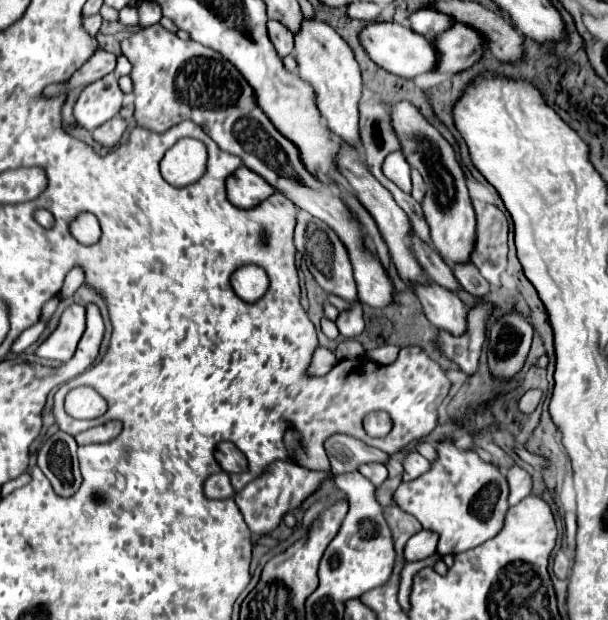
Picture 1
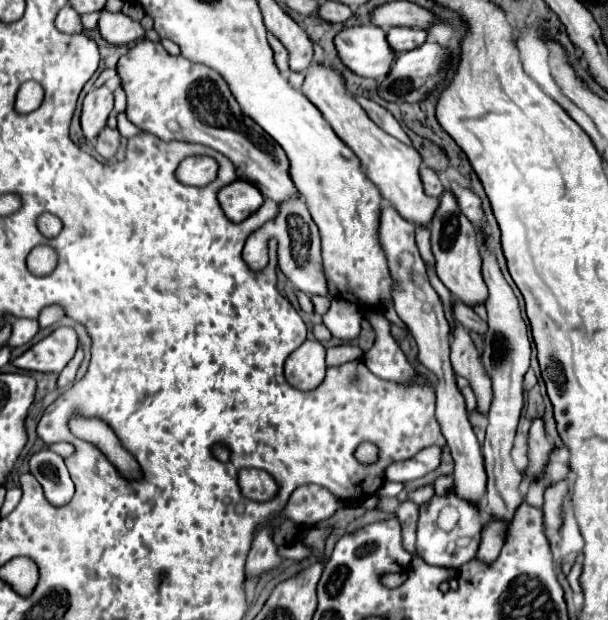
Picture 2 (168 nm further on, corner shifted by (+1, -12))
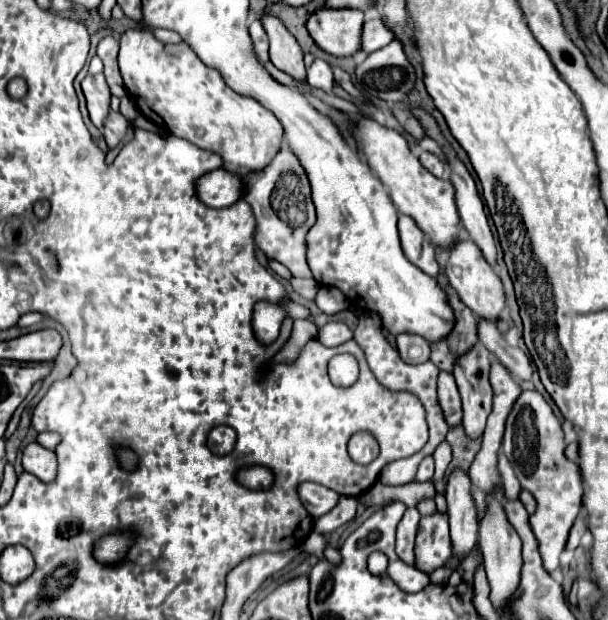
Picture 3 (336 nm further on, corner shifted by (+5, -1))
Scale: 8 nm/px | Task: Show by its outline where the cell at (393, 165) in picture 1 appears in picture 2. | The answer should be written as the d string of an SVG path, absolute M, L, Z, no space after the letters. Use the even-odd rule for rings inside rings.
M311 62L309 70L305 74L301 92L321 110L323 118L329 122L333 132L359 156L365 176L379 188L381 196L405 220L409 220L413 224L429 224L439 206L439 200L423 194L423 186L419 180L421 156L417 154L417 150L401 144L393 136L385 134L379 126L375 126L369 120L369 116L365 114L365 110L357 104L357 100L353 96L349 96L345 76L341 76L341 72L335 72L335 68L331 68L331 64Z

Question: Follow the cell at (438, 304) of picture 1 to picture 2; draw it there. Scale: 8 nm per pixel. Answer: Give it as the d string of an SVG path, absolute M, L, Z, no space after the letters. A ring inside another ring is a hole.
M455 322L453 340L451 340L451 364L457 376L469 380L475 396L477 396L477 410L487 412L491 404L491 380L485 374L485 368L479 360L479 352L467 332L465 326Z

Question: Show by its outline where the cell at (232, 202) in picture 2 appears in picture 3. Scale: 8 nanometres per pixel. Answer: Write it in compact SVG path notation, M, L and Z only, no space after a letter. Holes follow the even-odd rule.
M225 169L201 175L195 183L199 201L207 207L229 207L241 199L241 179Z

